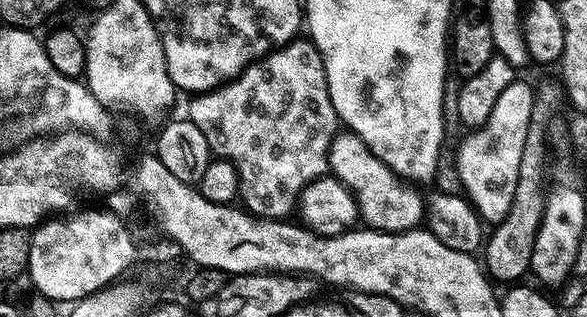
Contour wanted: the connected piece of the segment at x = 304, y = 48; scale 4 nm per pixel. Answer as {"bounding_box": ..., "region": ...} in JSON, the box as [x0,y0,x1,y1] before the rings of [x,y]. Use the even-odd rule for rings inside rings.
{"bounding_box":[187,39,339,219],"region":[[[294,39],[289,42],[288,45],[282,45],[281,48],[273,50],[272,53],[266,53],[264,57],[261,58],[259,61],[254,61],[252,65],[248,65],[247,68],[243,70],[242,73],[239,74],[239,76],[234,77],[232,81],[227,81],[225,84],[220,85],[218,89],[210,89],[207,93],[198,93],[196,96],[192,98],[193,101],[189,105],[189,113],[187,113],[187,119],[191,123],[195,123],[195,127],[199,127],[199,131],[203,131],[203,139],[207,139],[207,143],[209,144],[210,150],[218,158],[229,158],[230,161],[232,161],[234,167],[237,168],[238,171],[238,183],[240,185],[239,190],[239,197],[240,200],[245,200],[245,203],[243,203],[244,208],[248,210],[251,214],[256,214],[258,217],[261,218],[276,218],[276,219],[285,219],[288,218],[290,215],[289,212],[294,212],[295,204],[298,202],[300,193],[302,190],[305,189],[306,185],[310,185],[313,180],[316,179],[316,177],[323,177],[326,176],[330,172],[329,170],[329,148],[332,145],[332,141],[334,137],[337,136],[339,132],[339,122],[337,119],[337,112],[335,111],[335,107],[331,103],[331,95],[329,94],[329,88],[327,87],[327,75],[325,74],[325,64],[323,63],[323,59],[319,55],[319,51],[316,49],[316,47],[313,45],[313,42],[308,39]]]}

